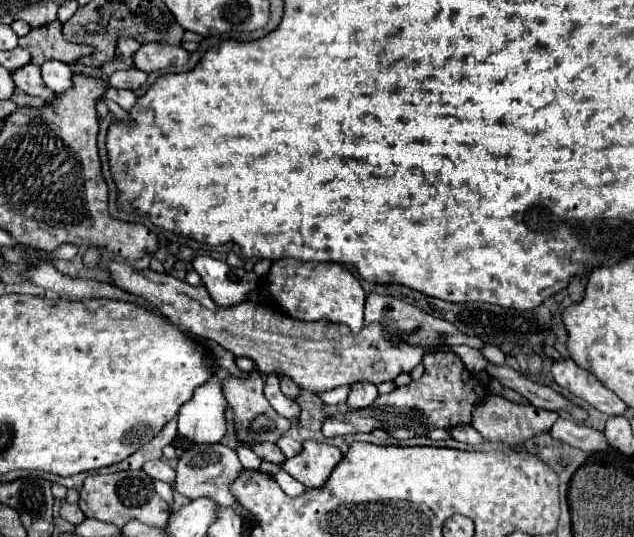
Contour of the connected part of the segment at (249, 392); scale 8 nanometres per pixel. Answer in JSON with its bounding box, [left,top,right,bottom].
[223,366,291,444]

